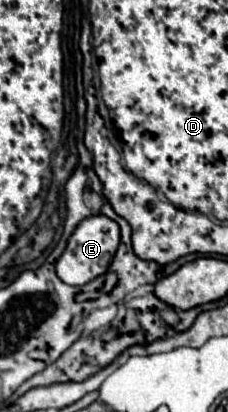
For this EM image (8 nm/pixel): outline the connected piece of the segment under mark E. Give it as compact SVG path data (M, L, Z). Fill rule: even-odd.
M89 216L75 228L63 256L57 260L55 264L57 276L69 286L83 286L95 280L97 276L107 274L109 264L117 252L117 246L119 246L119 226L107 216Z

